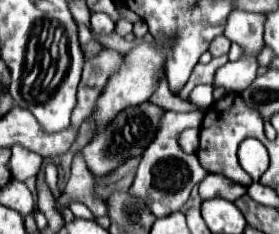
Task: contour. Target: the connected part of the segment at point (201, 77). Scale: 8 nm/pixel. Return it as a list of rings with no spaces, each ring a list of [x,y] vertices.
[[[228,55],[216,57],[216,59],[212,59],[208,65],[198,63],[198,65],[194,67],[194,71],[192,71],[190,81],[188,81],[188,83],[186,83],[186,87],[178,93],[178,97],[188,99],[188,93],[192,91],[192,87],[194,87],[194,85],[200,85],[200,83],[212,83],[212,79],[214,79],[214,71],[216,71],[220,65],[224,65],[224,63],[228,63]]]

